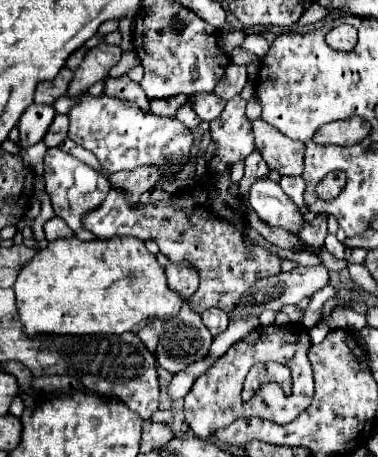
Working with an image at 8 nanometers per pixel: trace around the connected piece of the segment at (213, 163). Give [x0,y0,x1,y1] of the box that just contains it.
[84,96,284,316]

